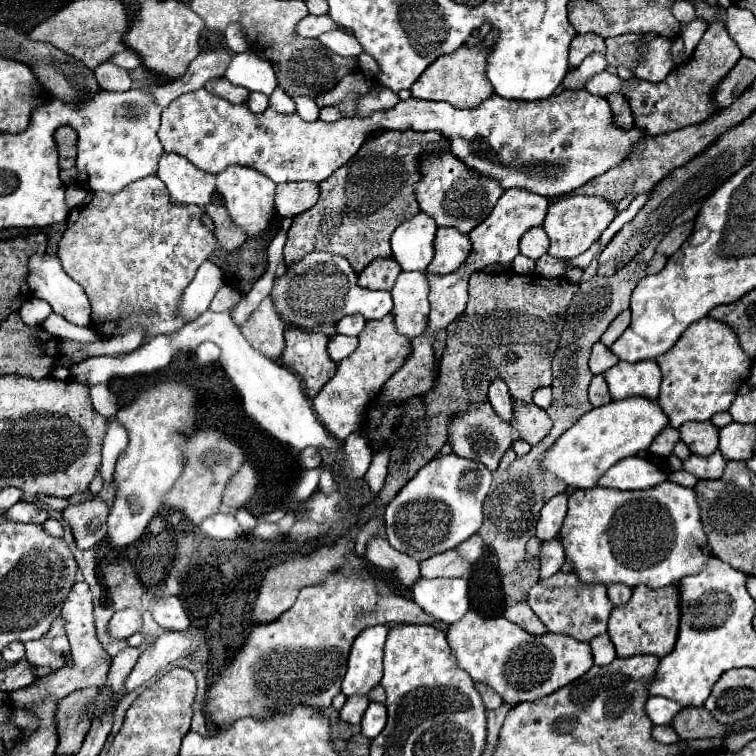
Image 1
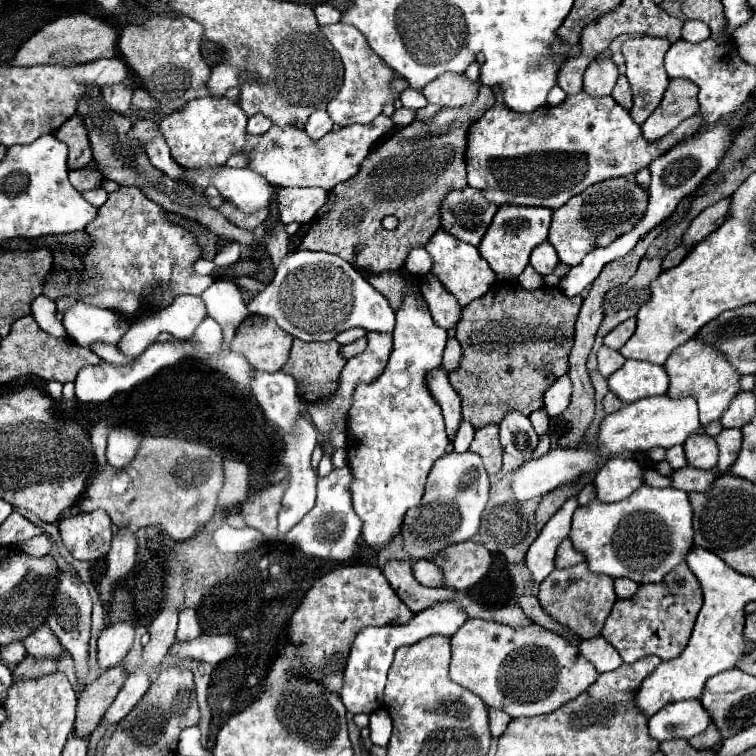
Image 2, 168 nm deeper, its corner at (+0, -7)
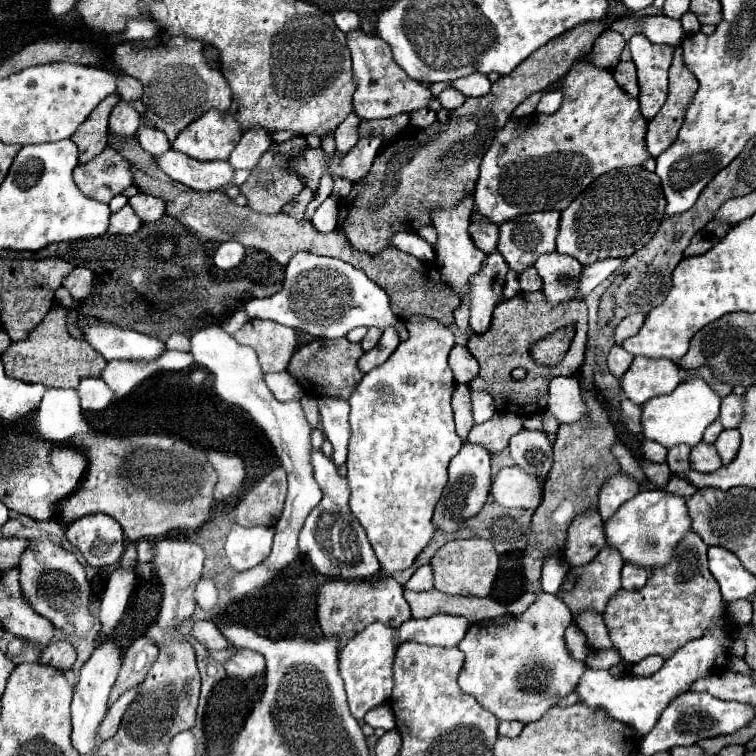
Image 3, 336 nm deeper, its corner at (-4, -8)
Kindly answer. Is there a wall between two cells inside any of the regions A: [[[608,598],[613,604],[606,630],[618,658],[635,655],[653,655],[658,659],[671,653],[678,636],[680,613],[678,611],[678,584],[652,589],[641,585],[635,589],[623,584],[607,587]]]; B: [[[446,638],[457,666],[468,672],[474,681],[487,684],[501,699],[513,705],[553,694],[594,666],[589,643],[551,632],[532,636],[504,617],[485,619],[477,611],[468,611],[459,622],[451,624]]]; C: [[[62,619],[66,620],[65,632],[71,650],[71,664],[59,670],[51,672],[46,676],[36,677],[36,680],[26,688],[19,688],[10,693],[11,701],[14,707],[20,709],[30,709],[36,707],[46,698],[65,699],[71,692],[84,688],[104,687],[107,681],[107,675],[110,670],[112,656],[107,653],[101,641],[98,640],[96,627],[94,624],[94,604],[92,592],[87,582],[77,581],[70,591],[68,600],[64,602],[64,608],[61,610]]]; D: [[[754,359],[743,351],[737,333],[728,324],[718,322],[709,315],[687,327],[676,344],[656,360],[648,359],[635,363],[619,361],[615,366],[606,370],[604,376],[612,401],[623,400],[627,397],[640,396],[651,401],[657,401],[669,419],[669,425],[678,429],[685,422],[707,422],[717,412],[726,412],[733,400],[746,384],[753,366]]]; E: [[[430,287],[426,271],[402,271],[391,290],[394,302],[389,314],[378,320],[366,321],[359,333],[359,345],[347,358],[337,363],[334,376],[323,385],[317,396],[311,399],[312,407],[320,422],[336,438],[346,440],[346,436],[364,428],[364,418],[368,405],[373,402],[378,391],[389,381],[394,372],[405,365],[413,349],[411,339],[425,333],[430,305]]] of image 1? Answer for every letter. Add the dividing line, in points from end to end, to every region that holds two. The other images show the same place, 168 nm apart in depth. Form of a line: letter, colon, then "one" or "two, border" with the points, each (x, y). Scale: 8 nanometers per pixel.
A: two, border (632, 589), (627, 601), (613, 607)
B: one
C: one
D: two, border (656, 360), (661, 375), (656, 400)
E: two, border (390, 312), (394, 319), (395, 329), (410, 339)

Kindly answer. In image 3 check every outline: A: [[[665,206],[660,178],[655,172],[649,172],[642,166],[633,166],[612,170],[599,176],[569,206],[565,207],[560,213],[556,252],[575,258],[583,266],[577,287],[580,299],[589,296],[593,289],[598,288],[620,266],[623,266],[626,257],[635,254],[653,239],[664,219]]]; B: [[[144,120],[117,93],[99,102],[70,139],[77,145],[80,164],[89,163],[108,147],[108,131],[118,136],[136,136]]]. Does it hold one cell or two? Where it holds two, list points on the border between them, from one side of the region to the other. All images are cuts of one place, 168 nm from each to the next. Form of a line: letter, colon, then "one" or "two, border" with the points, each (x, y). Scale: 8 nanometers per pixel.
A: two, border (625, 257), (596, 259), (583, 266)
B: two, border (120, 101), (110, 110), (107, 121), (108, 130)

